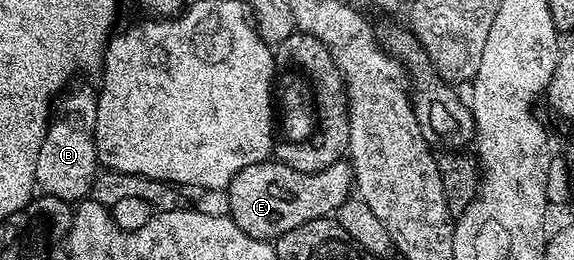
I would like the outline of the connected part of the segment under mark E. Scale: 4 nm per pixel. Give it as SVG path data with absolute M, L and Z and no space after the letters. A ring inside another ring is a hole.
M269 160L242 168L228 185L230 212L228 217L246 236L265 240L281 238L290 228L335 215L338 207L353 193L354 175L347 161L341 160L322 168L317 174L298 172L285 162Z

